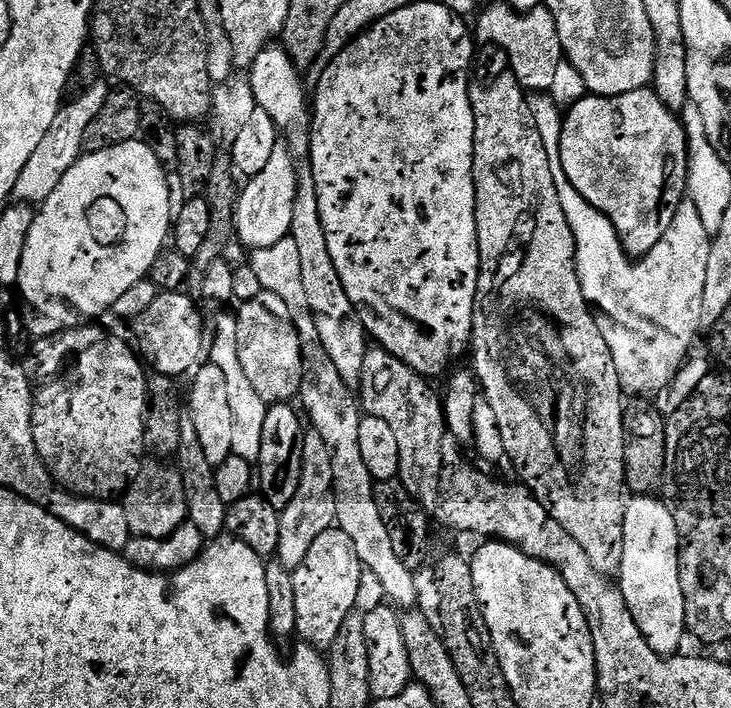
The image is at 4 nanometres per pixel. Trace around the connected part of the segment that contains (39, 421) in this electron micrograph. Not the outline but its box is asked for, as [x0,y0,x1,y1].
[32,338,148,498]

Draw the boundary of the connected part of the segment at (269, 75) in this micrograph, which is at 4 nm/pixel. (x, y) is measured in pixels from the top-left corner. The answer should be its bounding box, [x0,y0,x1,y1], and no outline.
[250,46,310,157]

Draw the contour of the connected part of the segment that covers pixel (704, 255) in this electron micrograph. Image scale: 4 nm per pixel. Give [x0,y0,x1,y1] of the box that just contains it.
[531,94,713,398]

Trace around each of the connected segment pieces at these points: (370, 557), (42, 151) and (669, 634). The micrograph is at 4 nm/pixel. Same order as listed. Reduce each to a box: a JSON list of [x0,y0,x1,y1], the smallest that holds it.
[[250,238,416,609],[13,84,110,206],[618,494,683,658]]

